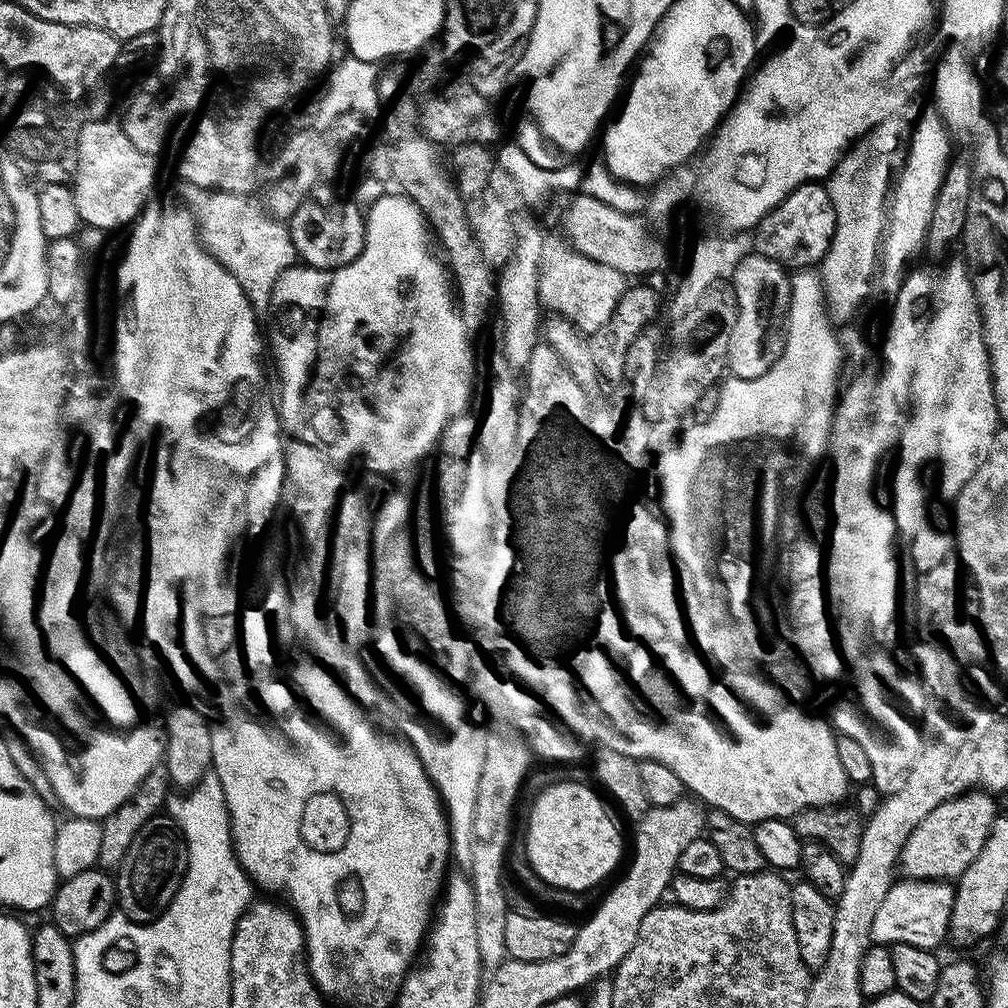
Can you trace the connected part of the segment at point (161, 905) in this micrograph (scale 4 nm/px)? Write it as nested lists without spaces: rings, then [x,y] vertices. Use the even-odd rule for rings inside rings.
[[[167,815],[153,816],[138,834],[134,834],[122,862],[114,870],[119,911],[135,924],[150,924],[157,920],[176,897],[185,867],[186,848],[176,825]]]

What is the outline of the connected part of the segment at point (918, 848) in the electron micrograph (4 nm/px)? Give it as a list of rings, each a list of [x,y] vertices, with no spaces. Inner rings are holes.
[[[973,790],[934,806],[934,810],[930,810],[930,814],[926,814],[926,818],[914,826],[910,838],[906,838],[900,851],[899,871],[909,880],[959,880],[966,866],[970,866],[970,862],[978,858],[982,846],[986,846],[990,826],[998,815],[992,800],[995,799],[989,793]]]

